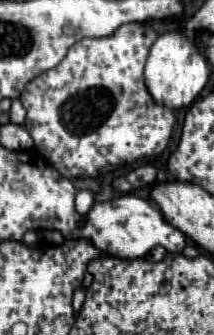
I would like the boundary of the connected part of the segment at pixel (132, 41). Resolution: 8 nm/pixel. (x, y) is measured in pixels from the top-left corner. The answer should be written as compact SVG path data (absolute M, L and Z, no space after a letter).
M141 23L121 25L113 35L101 39L81 39L75 43L65 59L35 77L21 93L21 103L27 109L25 129L35 141L35 147L45 161L69 179L97 177L121 165L133 165L139 159L161 155L167 147L175 123L171 109L157 105L143 81L143 67L157 33Z

